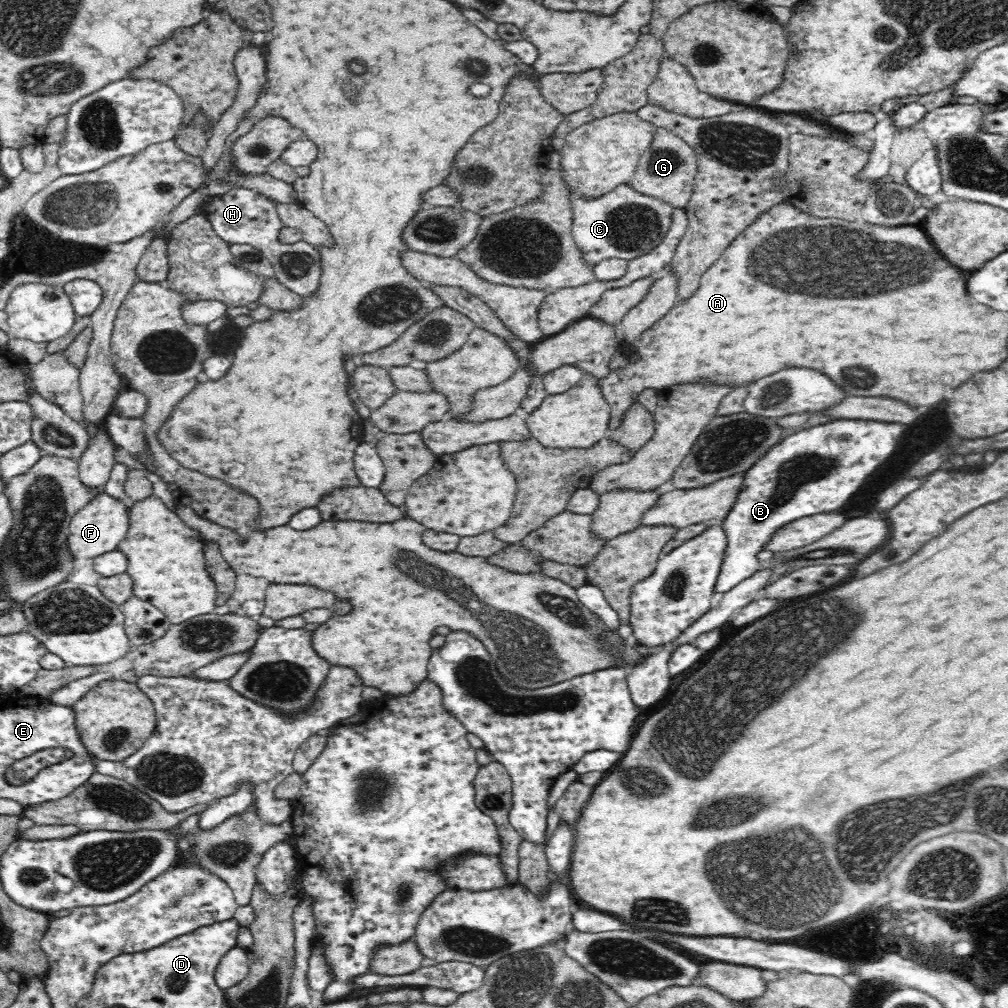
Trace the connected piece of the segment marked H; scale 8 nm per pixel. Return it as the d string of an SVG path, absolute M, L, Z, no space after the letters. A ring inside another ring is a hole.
M233 188L229 192L212 197L212 200L204 206L204 215L214 227L216 235L229 245L244 243L260 250L260 253L270 260L274 276L292 292L301 296L312 294L318 290L320 282L322 272L320 254L317 247L304 241L289 245L280 242L280 232L284 225L278 215L276 203L258 192Z

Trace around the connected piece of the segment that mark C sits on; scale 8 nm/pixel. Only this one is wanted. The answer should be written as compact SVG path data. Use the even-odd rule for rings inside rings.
M630 183L620 184L603 196L574 196L572 209L574 240L580 251L584 253L584 259L592 265L605 259L630 261L649 254L669 232L676 212L668 202L637 192Z

